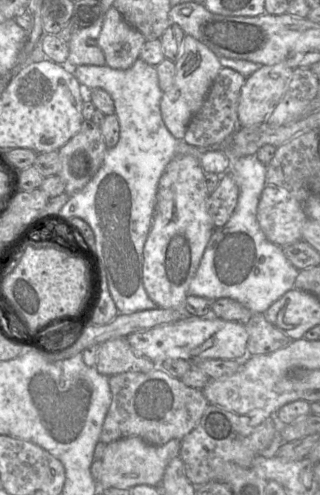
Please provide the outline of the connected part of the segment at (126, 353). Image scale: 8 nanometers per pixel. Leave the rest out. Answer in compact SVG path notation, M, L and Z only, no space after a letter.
M115 338L100 345L97 371L113 376L129 371L147 373L157 368L156 362L138 354L126 338Z

